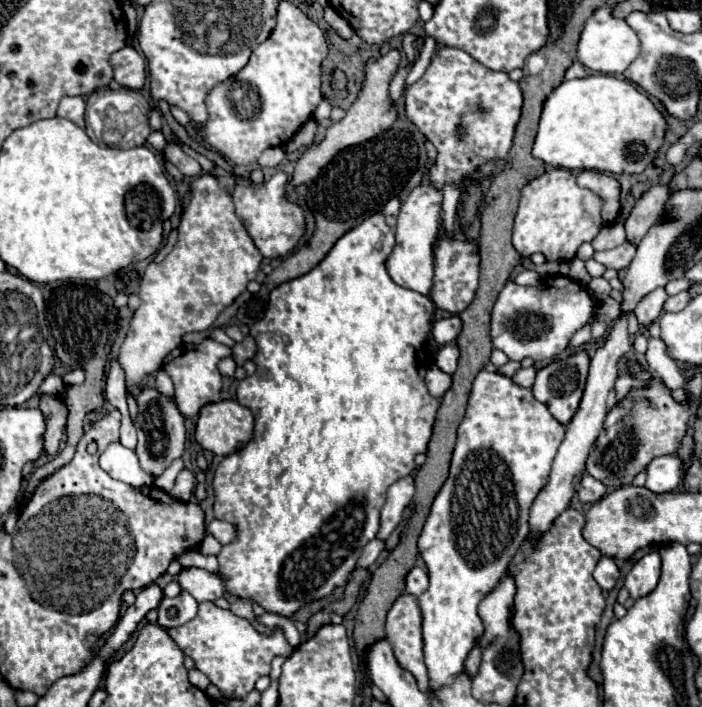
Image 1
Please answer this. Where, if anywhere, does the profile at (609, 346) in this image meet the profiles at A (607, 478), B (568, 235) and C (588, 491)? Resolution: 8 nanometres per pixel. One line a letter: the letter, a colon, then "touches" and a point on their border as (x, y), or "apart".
A: touches (593, 443)
B: apart
C: touches (580, 481)

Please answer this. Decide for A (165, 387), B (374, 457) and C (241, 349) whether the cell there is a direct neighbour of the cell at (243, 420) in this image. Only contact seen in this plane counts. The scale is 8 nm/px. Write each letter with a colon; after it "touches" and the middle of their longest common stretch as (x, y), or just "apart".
A: apart
B: touches (252, 429)
C: apart

